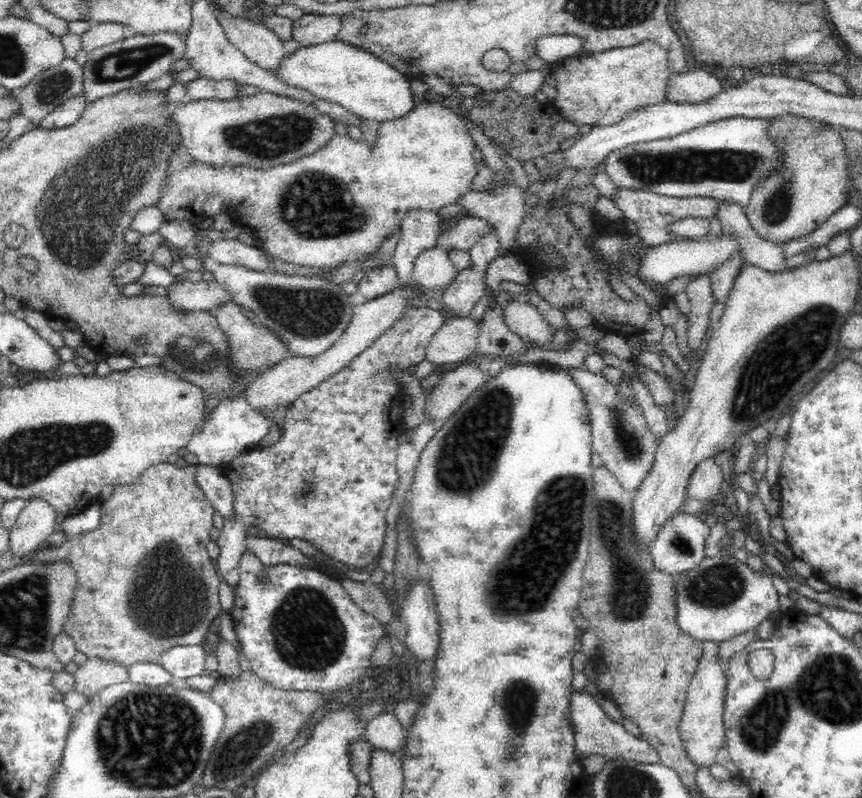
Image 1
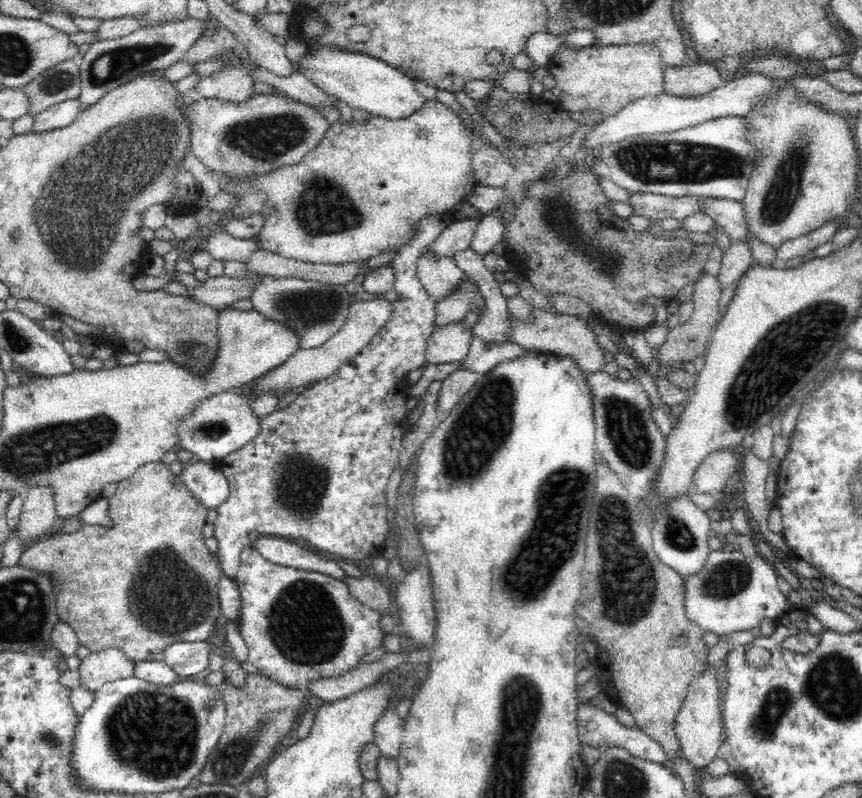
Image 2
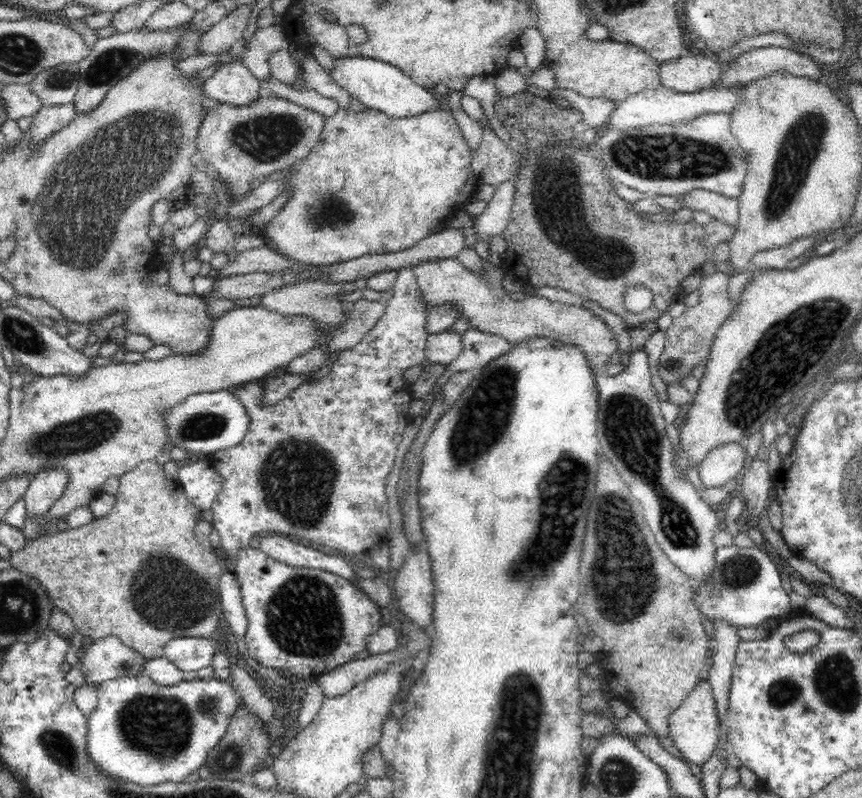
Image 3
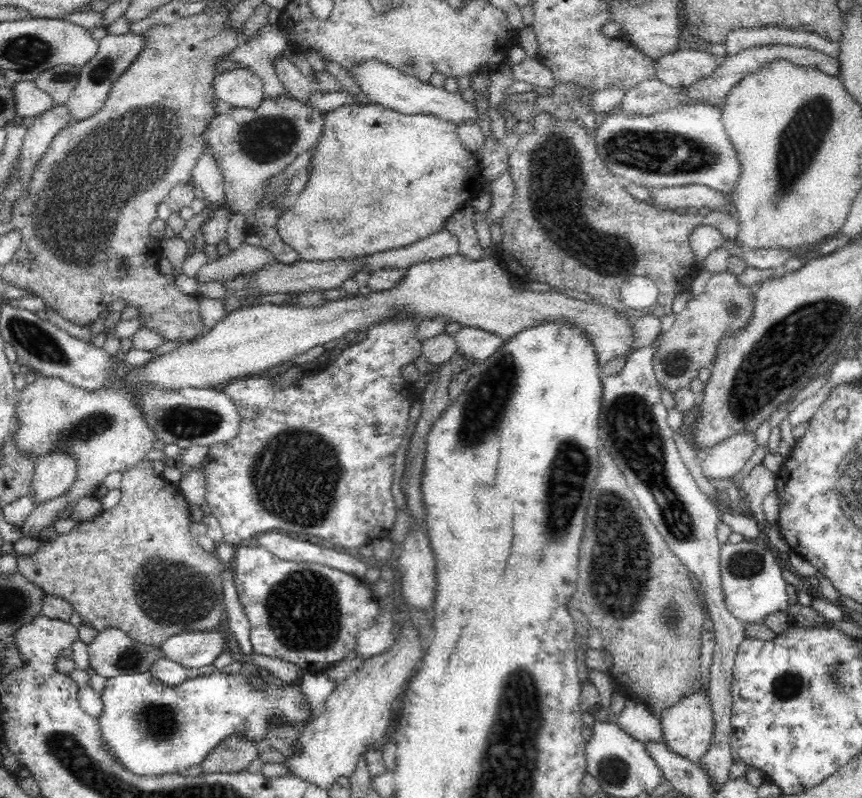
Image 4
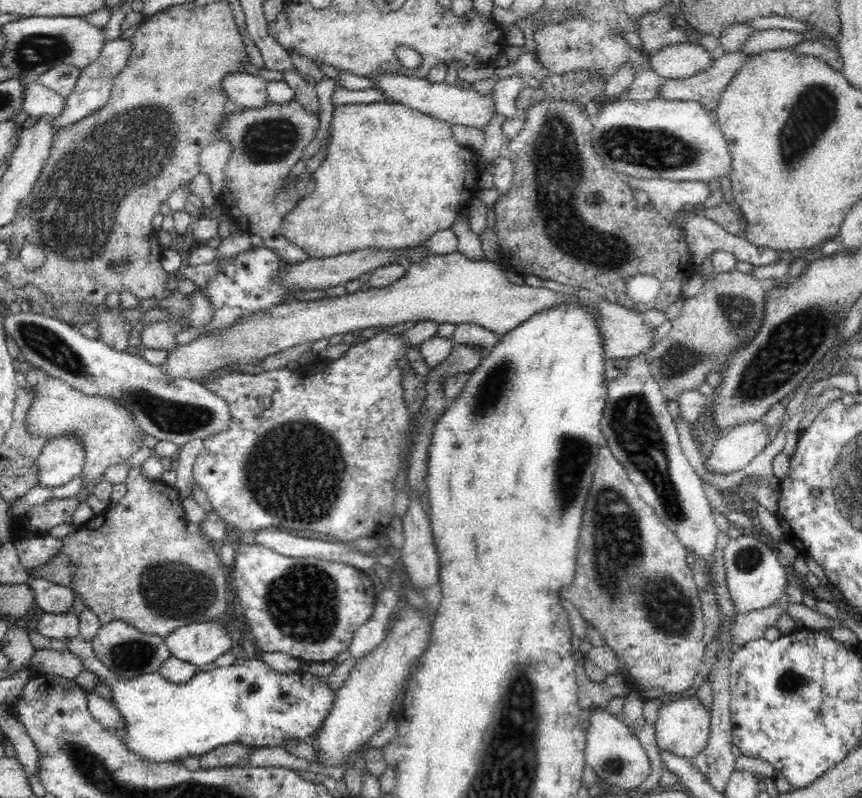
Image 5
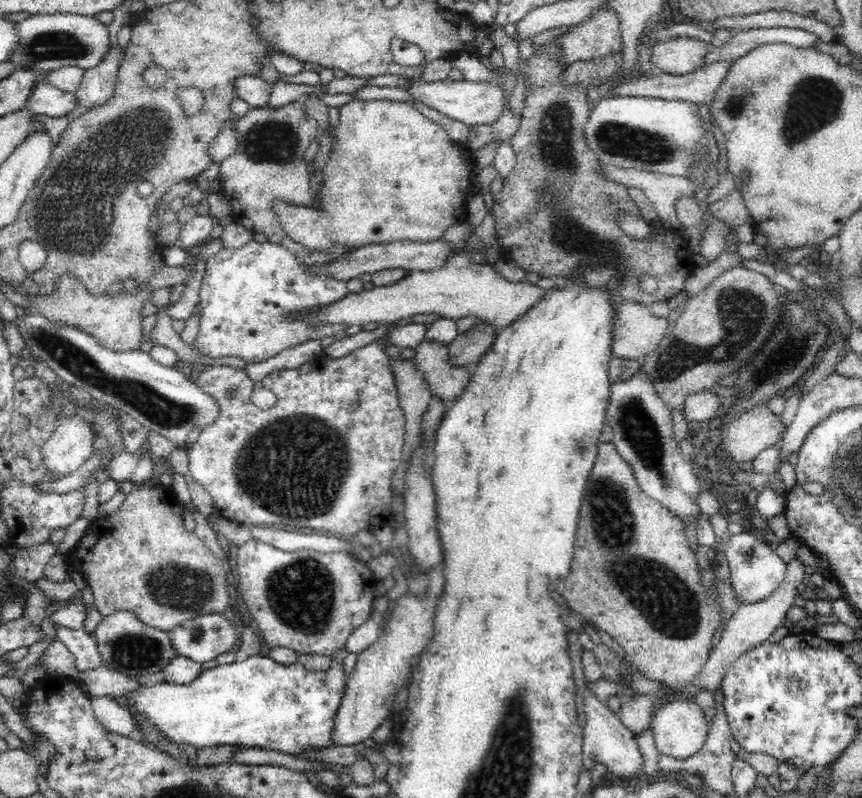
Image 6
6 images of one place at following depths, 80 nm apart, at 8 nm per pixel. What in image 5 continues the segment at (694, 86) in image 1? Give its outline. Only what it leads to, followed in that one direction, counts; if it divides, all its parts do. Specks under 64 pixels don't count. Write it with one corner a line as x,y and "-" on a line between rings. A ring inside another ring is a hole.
680,43
656,51
649,61
653,72
661,79
682,80
712,68
713,58
702,45

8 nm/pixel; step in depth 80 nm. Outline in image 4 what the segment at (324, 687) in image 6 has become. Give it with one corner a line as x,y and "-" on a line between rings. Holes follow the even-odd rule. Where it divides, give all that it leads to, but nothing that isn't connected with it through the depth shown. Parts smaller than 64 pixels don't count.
247,667
234,675
226,675
220,671
212,672
209,676
199,676
186,679
182,684
168,686
149,676
148,672
132,673
110,677
99,694
102,699
102,712
96,719
100,737
107,748
107,752
119,763
119,766
126,768
133,776
143,778
154,778
154,776
170,776
170,774
187,774
190,767
200,765
202,760
212,749
222,743
234,732
242,732
250,740
263,742
266,736
266,720
270,716
283,718
283,720
294,720
296,724
304,726
311,718
308,718
308,705
304,701
304,695
300,691
297,682
292,685
284,685
284,688
274,684
259,685
253,679
256,675
254,667

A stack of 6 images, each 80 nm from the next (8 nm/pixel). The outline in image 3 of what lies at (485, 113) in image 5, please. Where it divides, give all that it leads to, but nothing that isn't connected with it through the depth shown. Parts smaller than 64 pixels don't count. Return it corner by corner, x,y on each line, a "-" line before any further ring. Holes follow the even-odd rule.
338,56
333,58
334,68
327,75
346,90
351,99
364,104
367,109
380,111
390,118
403,119
418,116
434,106
443,106
438,98
434,98
425,87
416,84
402,70
381,60
364,56

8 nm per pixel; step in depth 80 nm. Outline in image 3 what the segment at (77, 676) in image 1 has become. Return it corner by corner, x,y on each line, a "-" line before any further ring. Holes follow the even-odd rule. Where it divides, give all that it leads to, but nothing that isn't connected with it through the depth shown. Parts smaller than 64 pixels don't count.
116,636
94,641
80,661
84,682
96,688
107,680
123,676
140,675
146,660
130,647
122,644

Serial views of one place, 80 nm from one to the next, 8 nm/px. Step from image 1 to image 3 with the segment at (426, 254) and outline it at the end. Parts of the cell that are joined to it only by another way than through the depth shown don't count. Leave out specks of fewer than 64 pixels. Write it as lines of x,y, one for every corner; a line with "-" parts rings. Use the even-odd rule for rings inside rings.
456,257
440,260
422,260
414,267
416,281
422,291
422,299
430,310
439,305
452,305
467,318
473,330
504,338
513,346
534,338
546,338
553,346
570,346
582,349
590,370
602,372
612,352
618,349
609,327
587,308
561,306
553,304
543,297
528,298
524,302
514,302
502,288
504,272
501,268
486,265
486,274
477,276
471,270
462,267

